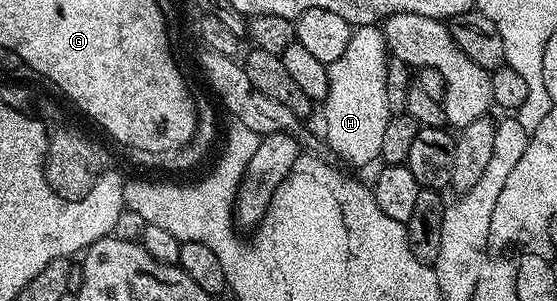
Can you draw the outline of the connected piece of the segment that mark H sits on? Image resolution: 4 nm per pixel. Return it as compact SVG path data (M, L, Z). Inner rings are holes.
M364 25L355 28L350 35L348 48L336 63L328 66L328 95L324 102L326 108L326 141L330 149L339 157L339 162L347 161L350 165L370 165L381 158L380 143L384 140L384 127L388 127L390 104L388 103L388 48L381 28Z

